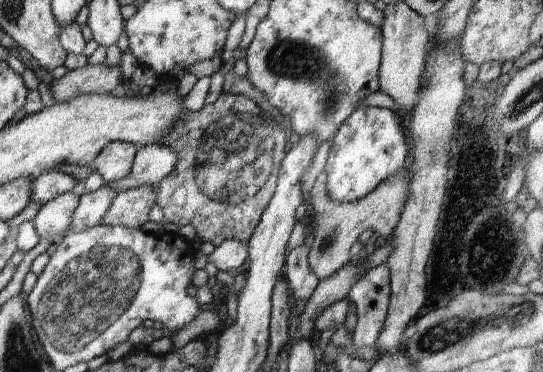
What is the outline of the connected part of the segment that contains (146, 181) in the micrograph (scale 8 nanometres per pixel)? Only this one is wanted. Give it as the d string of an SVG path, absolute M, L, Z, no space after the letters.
M150 143L139 148L133 169L122 180L109 183L113 189L127 191L142 185L155 186L164 180L177 165L177 154L168 145Z

